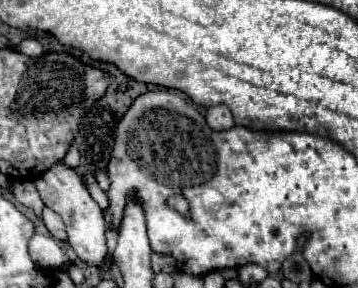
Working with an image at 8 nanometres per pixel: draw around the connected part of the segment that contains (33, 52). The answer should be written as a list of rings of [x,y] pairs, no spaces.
[[[32,38],[22,40],[22,44],[18,46],[18,50],[20,50],[22,54],[30,56],[30,58],[38,58],[38,56],[42,56],[42,46],[40,46],[40,42],[36,42],[36,40],[32,40]]]

